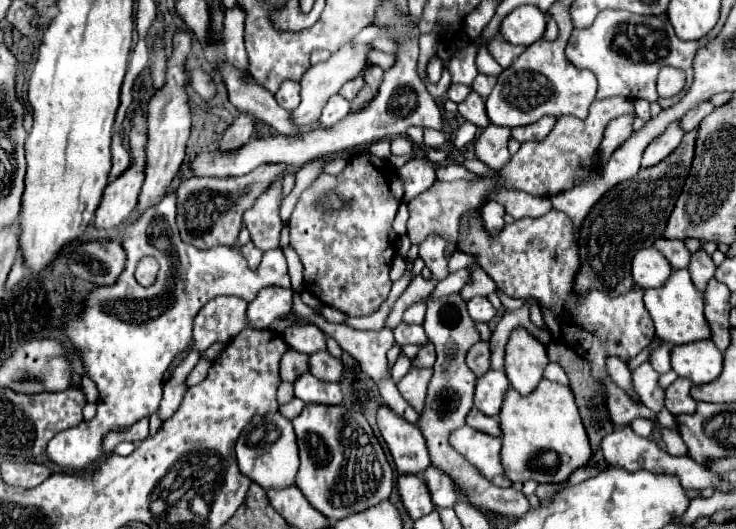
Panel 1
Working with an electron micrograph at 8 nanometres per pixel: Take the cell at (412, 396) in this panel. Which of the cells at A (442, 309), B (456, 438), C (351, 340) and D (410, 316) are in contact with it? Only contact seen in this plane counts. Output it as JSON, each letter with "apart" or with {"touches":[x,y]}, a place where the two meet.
{"A":{"touches":[427,390]},"B":"apart","C":{"touches":[406,400]},"D":"apart"}

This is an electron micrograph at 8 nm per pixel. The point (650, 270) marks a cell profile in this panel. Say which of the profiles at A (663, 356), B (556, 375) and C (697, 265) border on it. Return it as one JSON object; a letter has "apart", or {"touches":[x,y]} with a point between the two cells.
{"A":"apart","B":"apart","C":"apart"}

